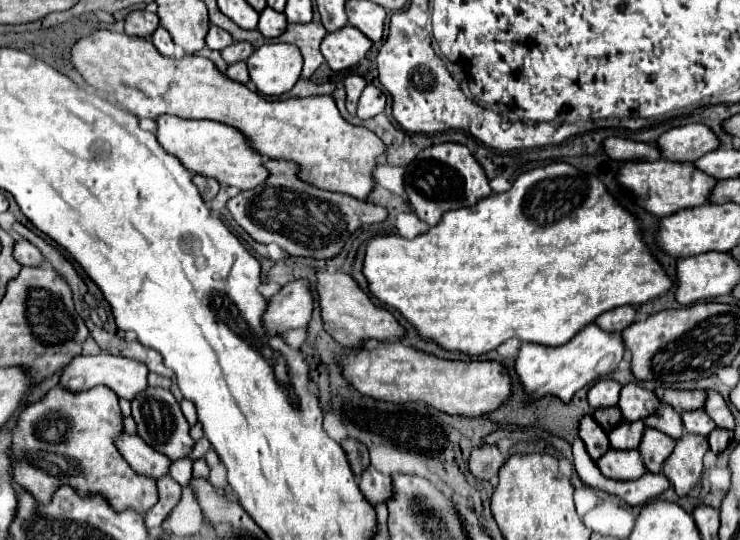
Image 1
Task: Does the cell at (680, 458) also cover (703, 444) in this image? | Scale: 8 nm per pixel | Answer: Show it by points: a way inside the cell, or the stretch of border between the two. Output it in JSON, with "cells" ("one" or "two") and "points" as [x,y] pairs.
{"cells":"one","points":[[687,451],[695,454]]}

